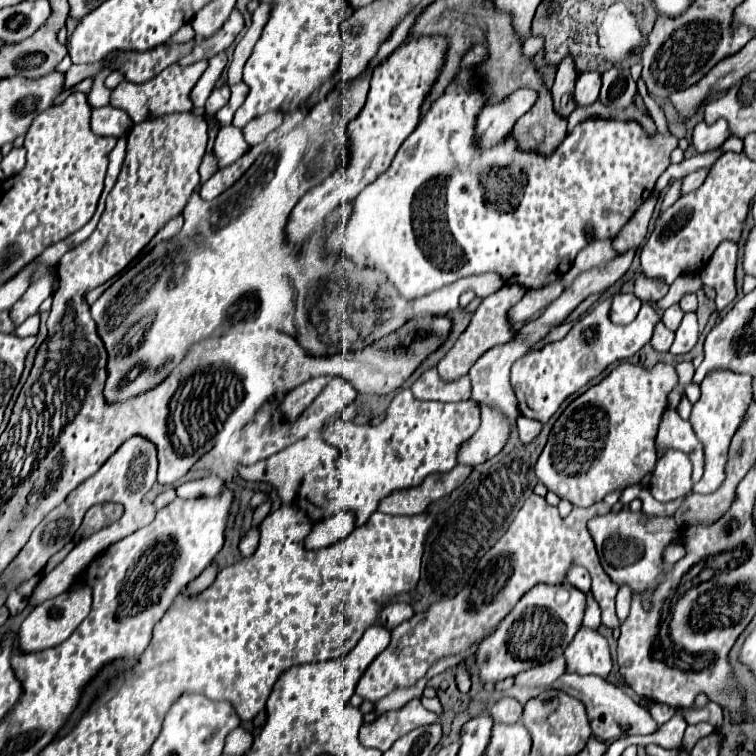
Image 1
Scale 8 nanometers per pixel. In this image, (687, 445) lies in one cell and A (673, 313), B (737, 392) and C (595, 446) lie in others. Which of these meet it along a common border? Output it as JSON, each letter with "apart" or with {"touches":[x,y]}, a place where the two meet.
{"A":"apart","B":{"touches":[696,435]},"C":{"touches":[657,429]}}

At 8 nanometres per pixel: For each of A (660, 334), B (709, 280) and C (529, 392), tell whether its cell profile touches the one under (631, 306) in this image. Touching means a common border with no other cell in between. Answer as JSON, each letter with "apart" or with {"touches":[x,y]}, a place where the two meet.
{"A":"apart","B":"apart","C":{"touches":[622,324]}}

